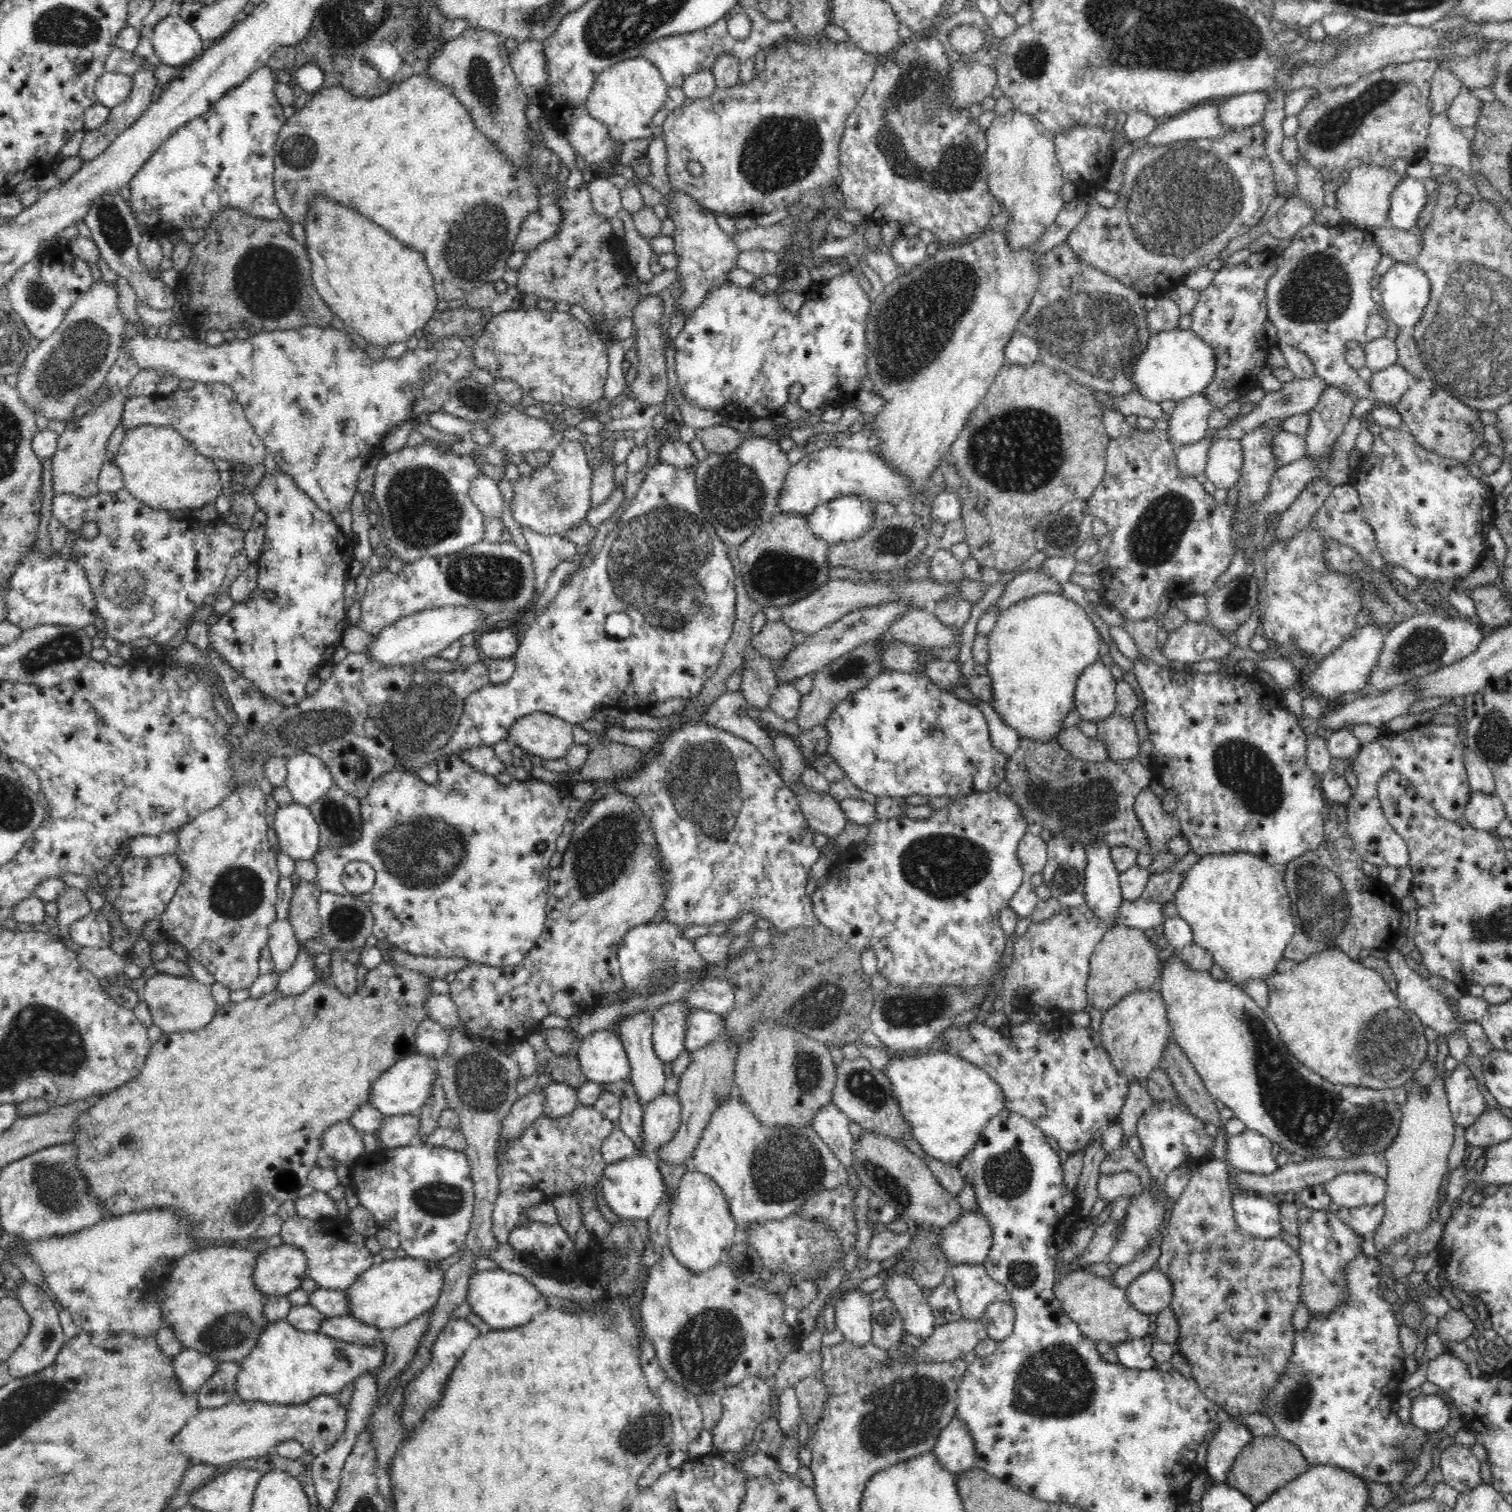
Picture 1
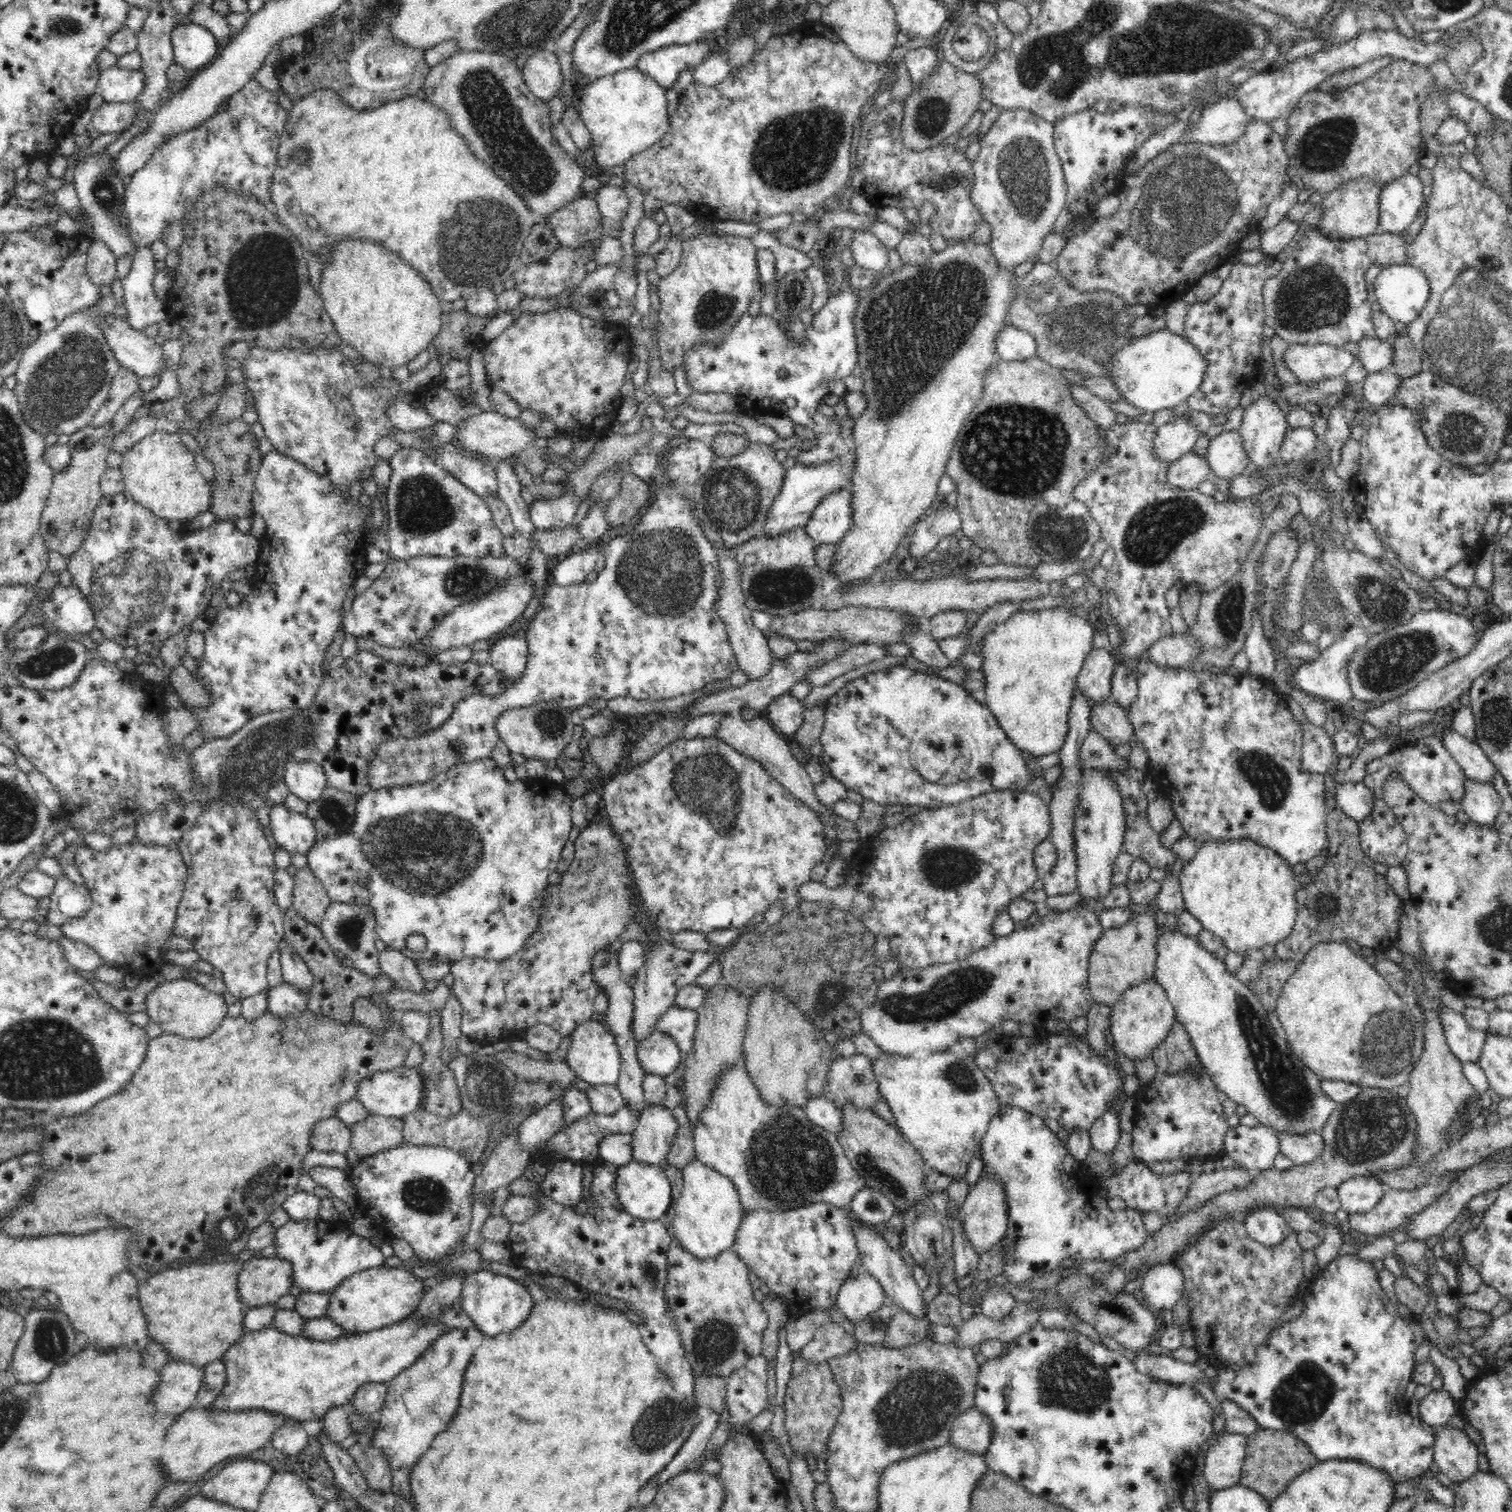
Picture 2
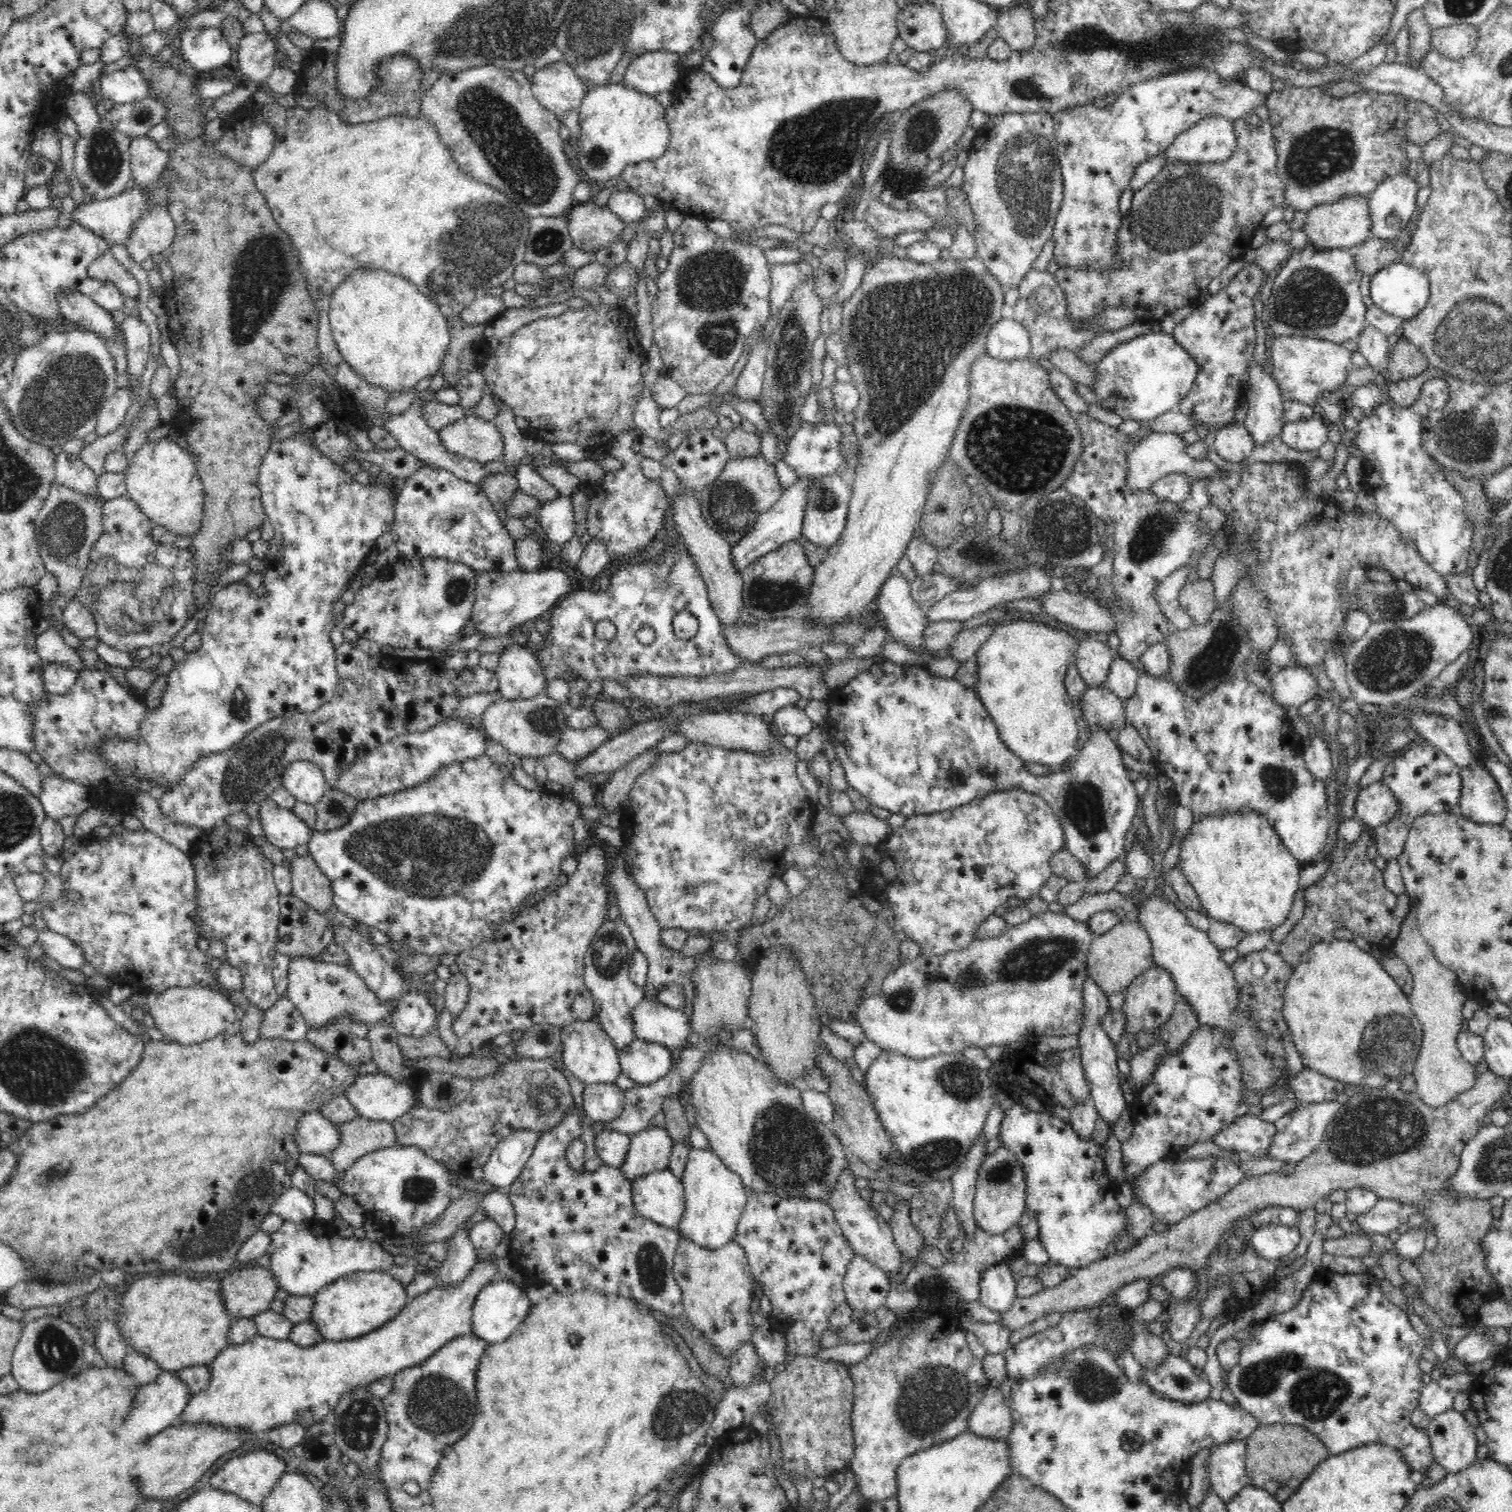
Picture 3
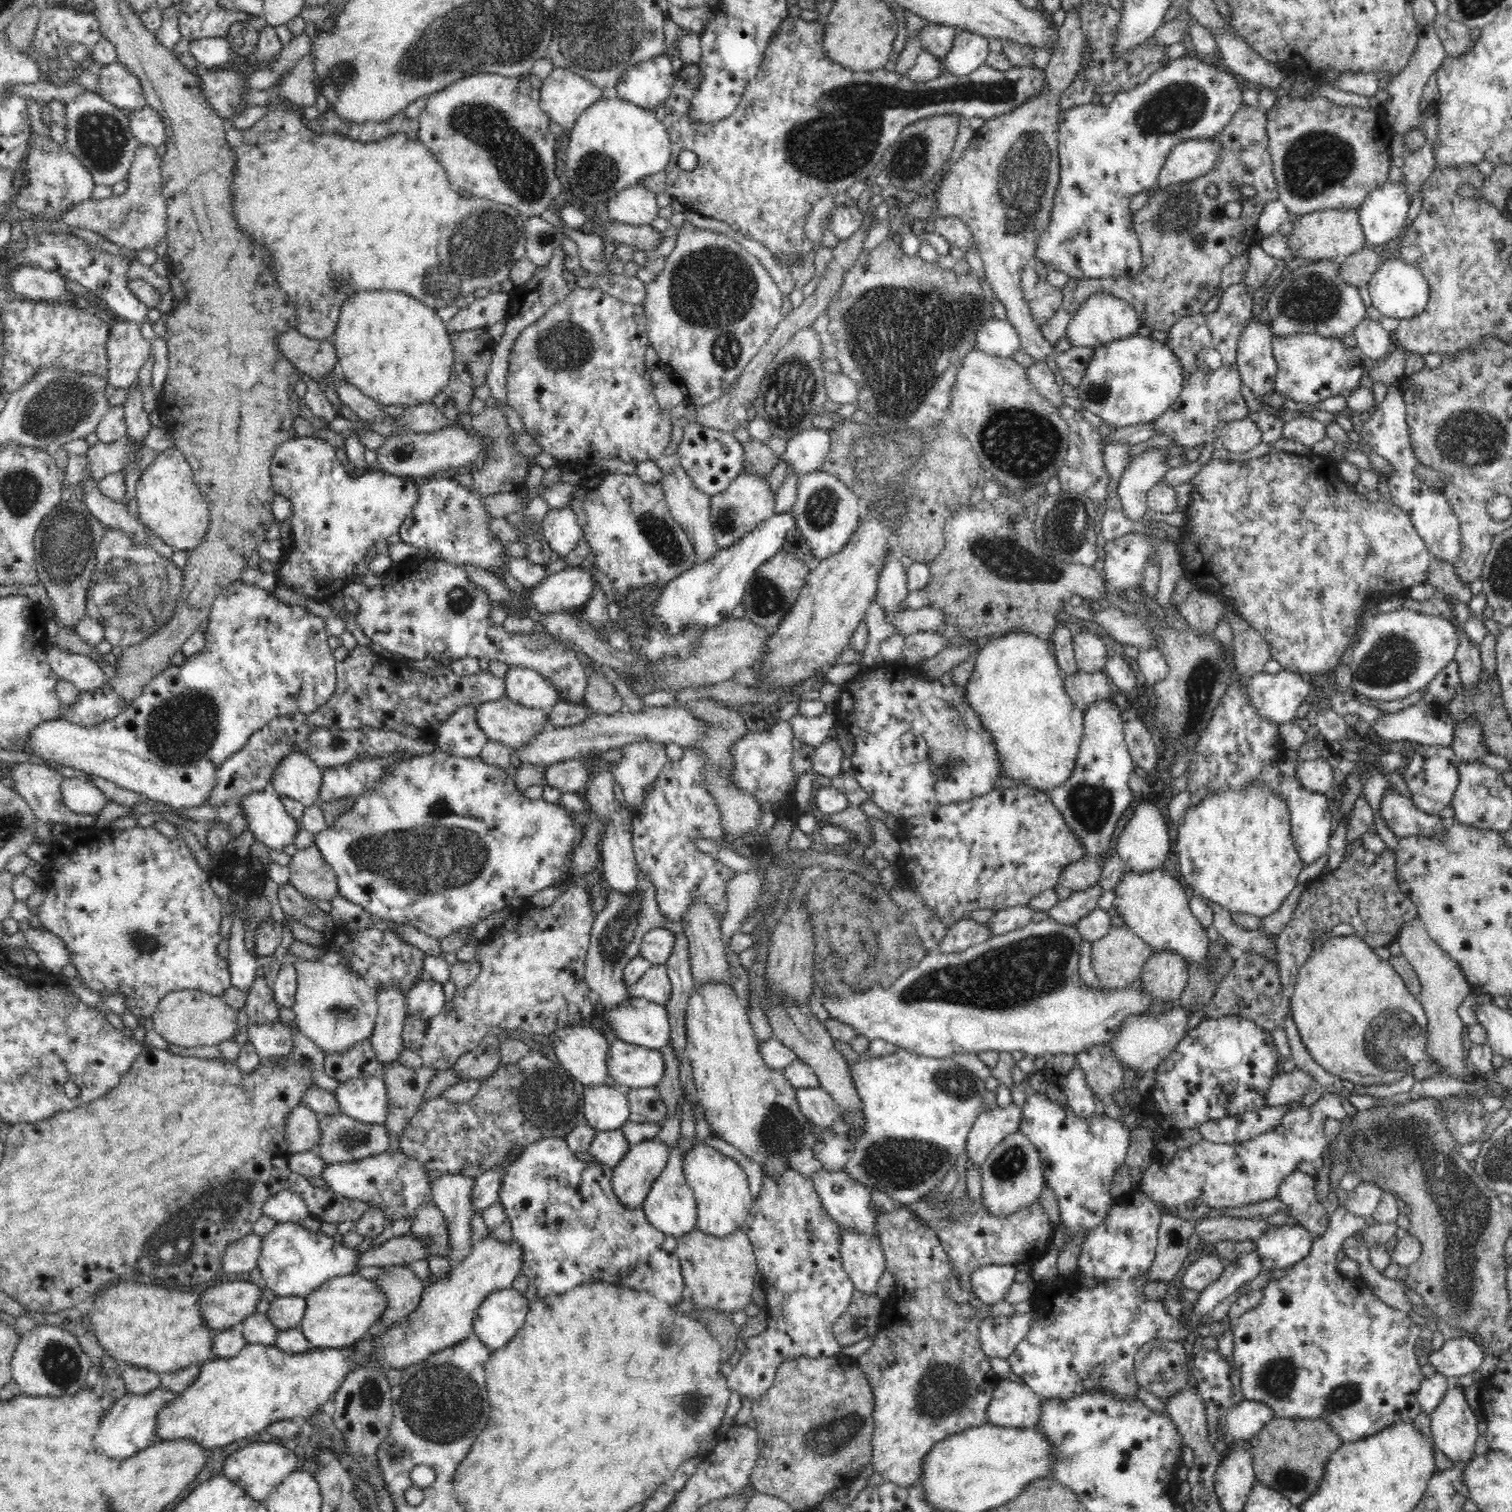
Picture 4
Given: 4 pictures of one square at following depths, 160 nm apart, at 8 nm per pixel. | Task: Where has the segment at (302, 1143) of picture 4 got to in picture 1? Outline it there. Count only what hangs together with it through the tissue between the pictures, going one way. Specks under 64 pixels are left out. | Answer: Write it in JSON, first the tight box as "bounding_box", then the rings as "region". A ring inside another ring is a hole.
{"bounding_box":[322,1121,365,1165],"region":[[[350,1121],[332,1124],[322,1138],[324,1156],[350,1165],[365,1153],[361,1132]]]}

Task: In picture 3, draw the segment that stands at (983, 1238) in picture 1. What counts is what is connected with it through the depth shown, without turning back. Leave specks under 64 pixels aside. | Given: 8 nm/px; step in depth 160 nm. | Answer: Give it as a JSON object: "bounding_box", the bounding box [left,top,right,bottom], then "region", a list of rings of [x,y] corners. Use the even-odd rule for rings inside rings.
{"bounding_box":[973,1148,1026,1234],"region":[[[998,1148],[987,1156],[981,1165],[976,1184],[976,1192],[973,1200],[973,1216],[976,1225],[988,1234],[1002,1234],[1018,1225],[1020,1218],[1026,1214],[1026,1181],[1024,1181],[1024,1169],[1016,1154],[1006,1149]]]}

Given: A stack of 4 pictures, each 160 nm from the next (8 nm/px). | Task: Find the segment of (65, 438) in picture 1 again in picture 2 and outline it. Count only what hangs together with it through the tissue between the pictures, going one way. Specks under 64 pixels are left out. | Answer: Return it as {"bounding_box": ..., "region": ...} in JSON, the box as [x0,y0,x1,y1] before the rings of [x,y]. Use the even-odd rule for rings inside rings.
{"bounding_box":[40,422,114,560],"region":[[[110,422],[99,427],[85,426],[69,436],[67,445],[71,454],[70,466],[54,474],[51,491],[40,520],[40,534],[49,554],[56,551],[68,560],[69,556],[82,546],[96,507],[104,495],[100,488],[100,479],[109,468],[106,458],[111,451],[112,434],[114,431]]]}

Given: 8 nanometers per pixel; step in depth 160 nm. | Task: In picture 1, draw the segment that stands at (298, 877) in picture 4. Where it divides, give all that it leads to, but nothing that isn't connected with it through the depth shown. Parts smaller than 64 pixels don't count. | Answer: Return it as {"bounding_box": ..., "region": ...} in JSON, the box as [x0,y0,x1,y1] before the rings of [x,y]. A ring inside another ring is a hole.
{"bounding_box":[287,882,322,942],"region":[[[301,882],[294,890],[287,919],[293,926],[298,942],[306,942],[321,934],[318,897],[322,892],[315,882]]]}

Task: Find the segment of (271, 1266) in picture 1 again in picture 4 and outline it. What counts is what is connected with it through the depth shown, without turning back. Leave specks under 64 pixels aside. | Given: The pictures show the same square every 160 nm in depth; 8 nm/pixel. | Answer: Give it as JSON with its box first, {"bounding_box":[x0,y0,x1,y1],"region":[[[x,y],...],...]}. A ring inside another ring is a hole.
{"bounding_box":[200,1280,263,1332],"region":[[[230,1280],[214,1286],[200,1295],[200,1312],[212,1332],[240,1326],[243,1320],[257,1312],[263,1289],[250,1280]]]}

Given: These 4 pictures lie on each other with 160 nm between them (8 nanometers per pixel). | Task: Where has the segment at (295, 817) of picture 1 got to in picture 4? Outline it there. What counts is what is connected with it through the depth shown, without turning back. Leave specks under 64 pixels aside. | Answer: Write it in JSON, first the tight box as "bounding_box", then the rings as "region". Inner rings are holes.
{"bounding_box":[240,789,302,851],"region":[[[270,789],[252,792],[242,801],[240,808],[248,822],[248,829],[253,832],[254,840],[277,851],[294,843],[302,824],[288,815],[278,794]]]}

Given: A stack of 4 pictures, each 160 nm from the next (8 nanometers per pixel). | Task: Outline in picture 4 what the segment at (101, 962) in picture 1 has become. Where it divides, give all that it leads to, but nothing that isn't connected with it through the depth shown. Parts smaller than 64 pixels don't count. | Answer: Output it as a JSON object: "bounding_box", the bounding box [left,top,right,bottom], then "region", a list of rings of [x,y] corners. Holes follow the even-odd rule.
{"bounding_box":[24,926,70,973],"region":[[[24,926],[26,948],[32,949],[41,960],[41,965],[52,973],[60,973],[70,964],[70,952],[66,943],[46,929]]]}

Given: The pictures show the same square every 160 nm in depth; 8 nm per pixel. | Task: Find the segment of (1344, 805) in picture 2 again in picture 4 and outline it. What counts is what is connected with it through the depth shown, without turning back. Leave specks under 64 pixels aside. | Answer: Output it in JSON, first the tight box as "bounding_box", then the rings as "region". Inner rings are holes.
{"bounding_box":[1380,786,1445,840],"region":[[[1387,786],[1381,801],[1380,814],[1398,840],[1412,835],[1431,837],[1445,829],[1440,816],[1421,812],[1396,789],[1388,789]]]}

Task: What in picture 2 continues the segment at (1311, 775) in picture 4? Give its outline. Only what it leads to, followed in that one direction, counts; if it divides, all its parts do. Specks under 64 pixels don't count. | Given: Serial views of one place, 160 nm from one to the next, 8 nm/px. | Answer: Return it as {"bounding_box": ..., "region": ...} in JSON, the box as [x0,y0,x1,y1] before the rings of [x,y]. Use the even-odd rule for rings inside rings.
{"bounding_box":[1301,720,1337,775],"region":[[[1308,720],[1301,726],[1301,730],[1303,733],[1303,768],[1323,775],[1332,771],[1337,755],[1333,739],[1326,734],[1324,727],[1315,726]]]}

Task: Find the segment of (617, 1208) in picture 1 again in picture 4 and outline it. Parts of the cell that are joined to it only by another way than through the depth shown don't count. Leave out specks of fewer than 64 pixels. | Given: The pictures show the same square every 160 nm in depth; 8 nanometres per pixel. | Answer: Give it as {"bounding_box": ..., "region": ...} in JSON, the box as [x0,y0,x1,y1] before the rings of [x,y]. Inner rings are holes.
{"bounding_box":[643,1145,698,1238],"region":[[[674,1145],[670,1149],[670,1159],[664,1171],[654,1180],[650,1192],[645,1196],[643,1202],[643,1210],[646,1214],[646,1219],[650,1225],[656,1230],[664,1232],[664,1234],[672,1235],[676,1238],[696,1229],[698,1222],[698,1208],[692,1188],[685,1180],[684,1158],[682,1157],[682,1148]]]}

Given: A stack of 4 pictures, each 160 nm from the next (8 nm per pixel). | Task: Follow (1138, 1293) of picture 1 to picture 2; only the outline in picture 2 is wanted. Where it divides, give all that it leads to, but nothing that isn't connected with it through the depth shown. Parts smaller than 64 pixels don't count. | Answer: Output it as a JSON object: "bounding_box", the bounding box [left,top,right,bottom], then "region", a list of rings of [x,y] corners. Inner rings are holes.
{"bounding_box":[1141,1262,1184,1312],"region":[[[1172,1262],[1154,1265],[1141,1281],[1143,1299],[1155,1312],[1171,1310],[1184,1294],[1184,1275]]]}

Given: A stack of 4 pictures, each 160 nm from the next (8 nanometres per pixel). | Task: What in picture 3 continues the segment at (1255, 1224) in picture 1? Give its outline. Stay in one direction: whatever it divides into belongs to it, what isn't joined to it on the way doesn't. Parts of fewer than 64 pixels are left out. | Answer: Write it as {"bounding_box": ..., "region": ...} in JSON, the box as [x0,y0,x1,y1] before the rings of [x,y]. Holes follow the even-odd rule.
{"bounding_box":[1249,1224,1300,1260],"region":[[[1264,1224],[1249,1240],[1258,1254],[1270,1260],[1290,1254],[1298,1242],[1300,1242],[1300,1232],[1297,1226],[1286,1227],[1282,1224]]]}

